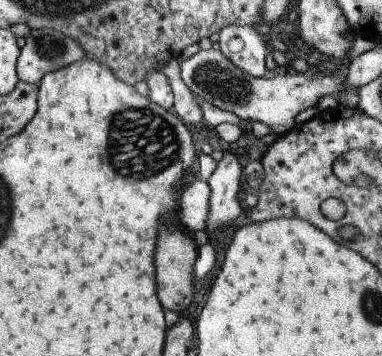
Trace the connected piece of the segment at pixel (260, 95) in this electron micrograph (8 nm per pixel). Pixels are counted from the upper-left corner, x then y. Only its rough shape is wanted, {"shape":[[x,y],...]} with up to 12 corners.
{"shape":[[219,49],[178,64],[189,91],[270,139],[344,80],[304,73],[254,78]]}

